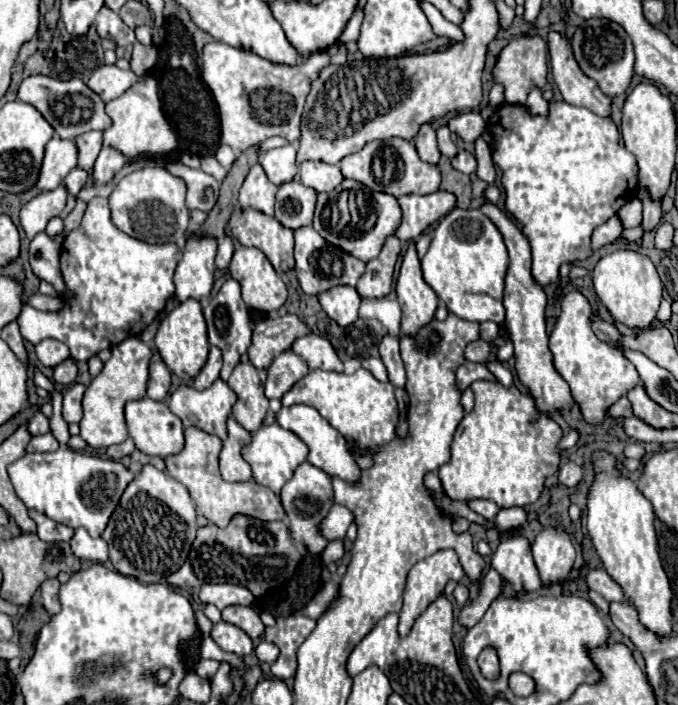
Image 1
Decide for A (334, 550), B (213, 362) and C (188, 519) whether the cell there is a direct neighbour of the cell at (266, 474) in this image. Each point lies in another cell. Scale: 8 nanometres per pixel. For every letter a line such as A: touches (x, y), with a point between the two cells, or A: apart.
A: apart
B: apart
C: apart

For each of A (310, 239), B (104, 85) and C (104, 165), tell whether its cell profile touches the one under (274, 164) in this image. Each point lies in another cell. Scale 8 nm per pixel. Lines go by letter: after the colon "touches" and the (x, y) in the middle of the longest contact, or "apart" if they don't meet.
A: apart
B: apart
C: apart

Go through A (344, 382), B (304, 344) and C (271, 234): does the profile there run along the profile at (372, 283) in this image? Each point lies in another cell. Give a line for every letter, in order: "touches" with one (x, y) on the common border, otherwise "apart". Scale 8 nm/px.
A: apart
B: apart
C: apart

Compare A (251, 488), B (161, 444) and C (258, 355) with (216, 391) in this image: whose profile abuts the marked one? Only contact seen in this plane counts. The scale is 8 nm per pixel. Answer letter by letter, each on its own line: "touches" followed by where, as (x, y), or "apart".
A: touches (205, 431)
B: touches (175, 414)
C: apart

